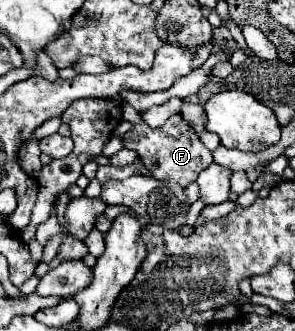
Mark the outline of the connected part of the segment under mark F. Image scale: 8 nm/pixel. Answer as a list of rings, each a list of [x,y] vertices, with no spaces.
[[[123,103],[123,119],[133,123],[133,127],[123,137],[123,147],[137,151],[149,173],[159,181],[173,181],[181,187],[187,187],[197,179],[197,175],[203,169],[207,169],[213,163],[211,153],[201,145],[201,141],[197,139],[197,135],[181,115],[173,115],[163,127],[151,129],[143,121],[139,111],[135,111],[129,103]]]

